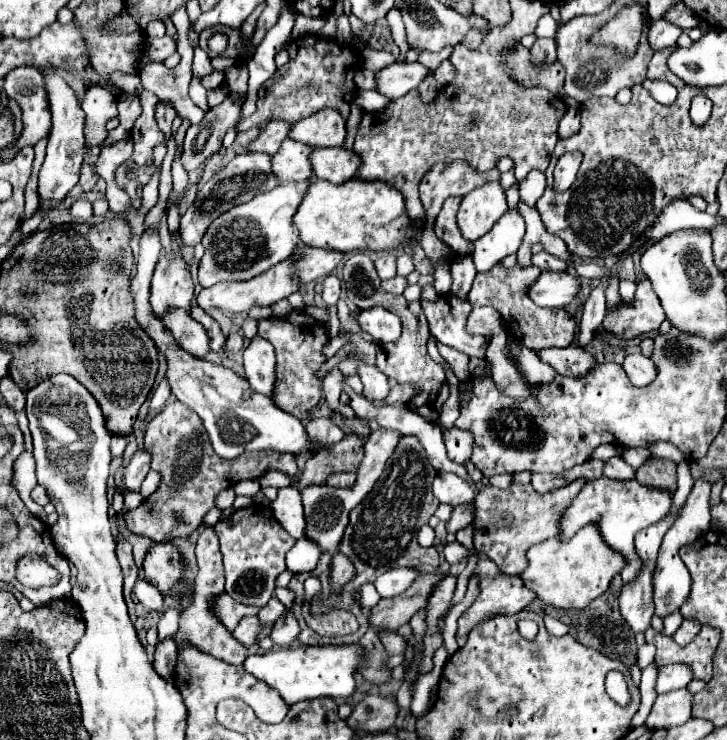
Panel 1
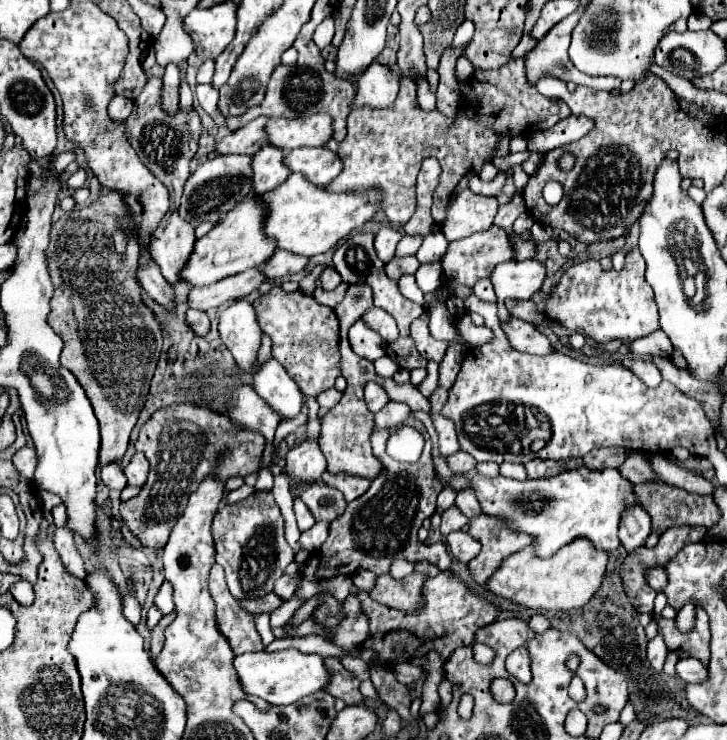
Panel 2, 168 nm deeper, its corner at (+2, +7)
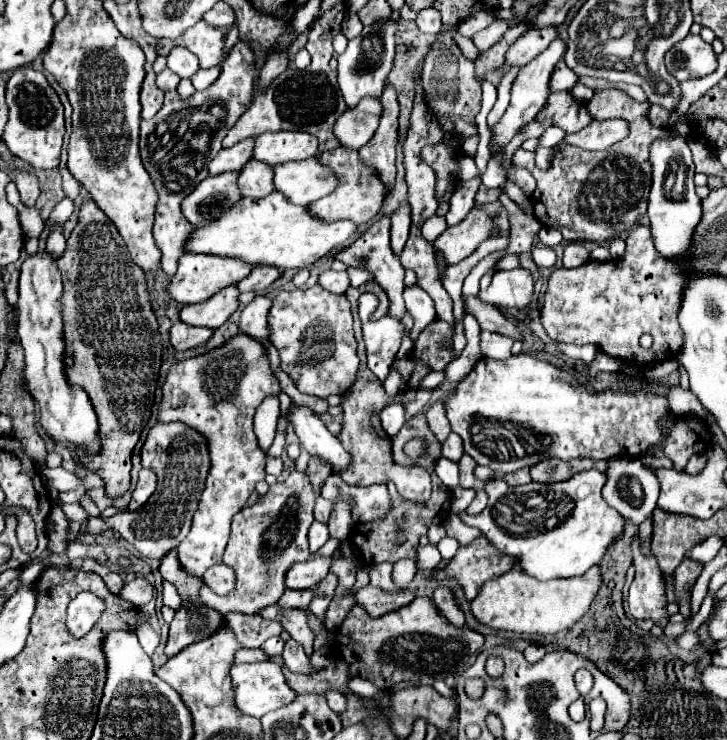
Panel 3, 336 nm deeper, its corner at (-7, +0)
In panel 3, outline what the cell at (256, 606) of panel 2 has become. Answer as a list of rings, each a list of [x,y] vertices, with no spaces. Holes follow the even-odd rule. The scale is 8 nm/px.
[[[285,590],[285,594],[279,598],[281,608],[307,608],[313,598],[313,590],[303,590],[303,592],[293,592]]]

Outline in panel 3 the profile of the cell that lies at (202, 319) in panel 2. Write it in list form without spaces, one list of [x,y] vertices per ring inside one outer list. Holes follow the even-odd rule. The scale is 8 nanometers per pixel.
[[[175,322],[169,330],[171,344],[179,352],[185,352],[189,348],[197,348],[197,346],[207,344],[207,340],[213,336],[213,332],[215,330],[201,328],[201,326],[191,326],[191,324],[185,324],[185,322]]]

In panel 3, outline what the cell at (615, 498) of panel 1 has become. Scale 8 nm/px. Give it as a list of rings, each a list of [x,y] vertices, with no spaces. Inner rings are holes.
[[[597,470],[577,472],[569,480],[555,482],[555,484],[539,484],[529,482],[525,486],[509,486],[503,478],[495,478],[485,484],[485,492],[489,494],[489,504],[479,516],[467,516],[465,512],[459,514],[469,526],[479,528],[491,544],[495,544],[501,552],[513,554],[519,558],[519,566],[537,580],[551,580],[551,578],[571,578],[581,576],[591,566],[599,564],[607,550],[623,536],[625,520],[615,512],[601,496],[601,488],[607,482],[607,474]],[[559,528],[559,534],[553,530]]]

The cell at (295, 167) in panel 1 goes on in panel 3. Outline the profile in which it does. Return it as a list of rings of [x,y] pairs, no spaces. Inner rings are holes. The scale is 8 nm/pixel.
[[[249,160],[239,174],[239,190],[243,196],[263,198],[275,190],[273,184],[273,166],[263,164],[261,160]]]

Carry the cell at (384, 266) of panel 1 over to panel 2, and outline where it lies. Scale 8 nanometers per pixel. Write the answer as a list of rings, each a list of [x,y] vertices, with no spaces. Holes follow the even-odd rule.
[[[382,227],[382,229],[376,233],[374,247],[376,247],[378,257],[380,257],[384,263],[388,263],[388,261],[394,257],[394,251],[396,251],[396,245],[398,245],[400,239],[402,239],[402,231],[392,229],[392,227]]]

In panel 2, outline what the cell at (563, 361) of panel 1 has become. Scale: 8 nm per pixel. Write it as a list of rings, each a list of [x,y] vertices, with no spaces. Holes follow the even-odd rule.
[[[508,317],[508,321],[502,321],[502,331],[506,333],[510,345],[518,351],[532,353],[532,355],[544,355],[544,353],[554,353],[554,347],[550,341],[528,321],[522,321],[518,317]]]

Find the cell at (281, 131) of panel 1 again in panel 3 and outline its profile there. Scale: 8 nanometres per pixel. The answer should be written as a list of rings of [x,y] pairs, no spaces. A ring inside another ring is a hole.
[[[245,138],[243,142],[237,142],[231,148],[219,150],[219,154],[211,160],[209,164],[209,174],[221,174],[221,172],[231,172],[231,170],[241,170],[253,156],[255,148],[255,138]]]

